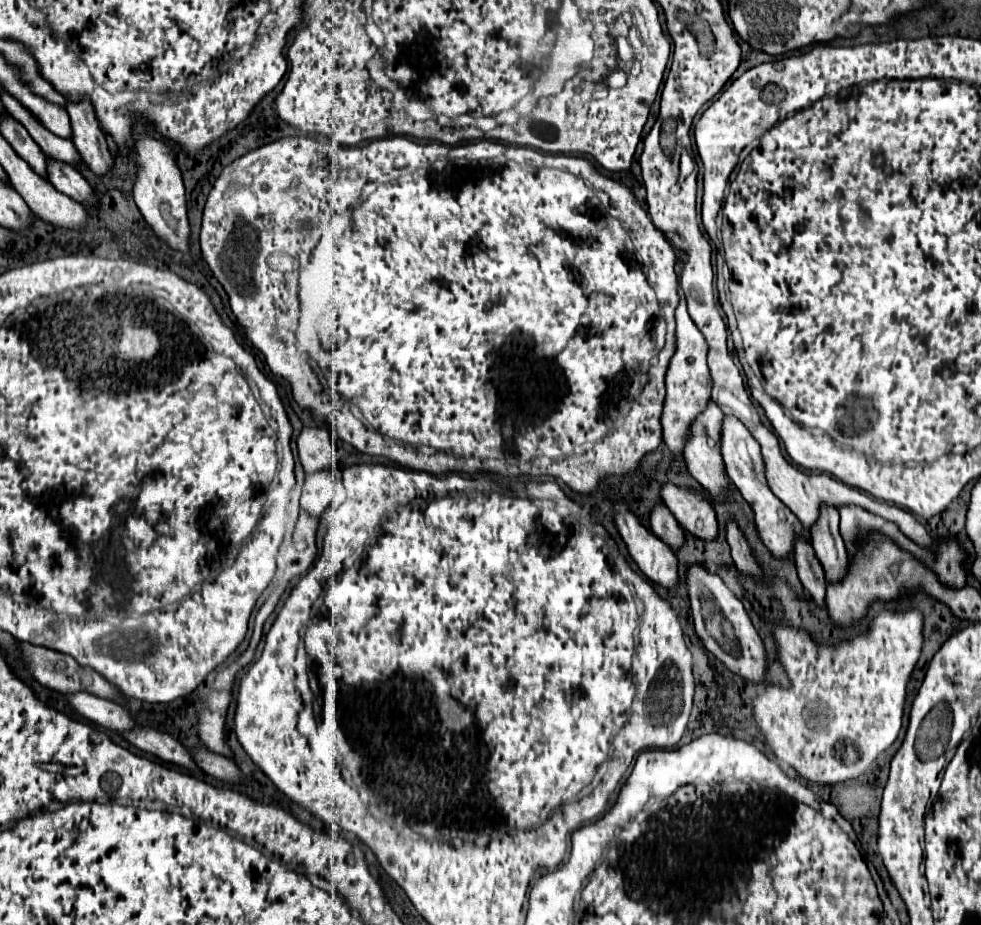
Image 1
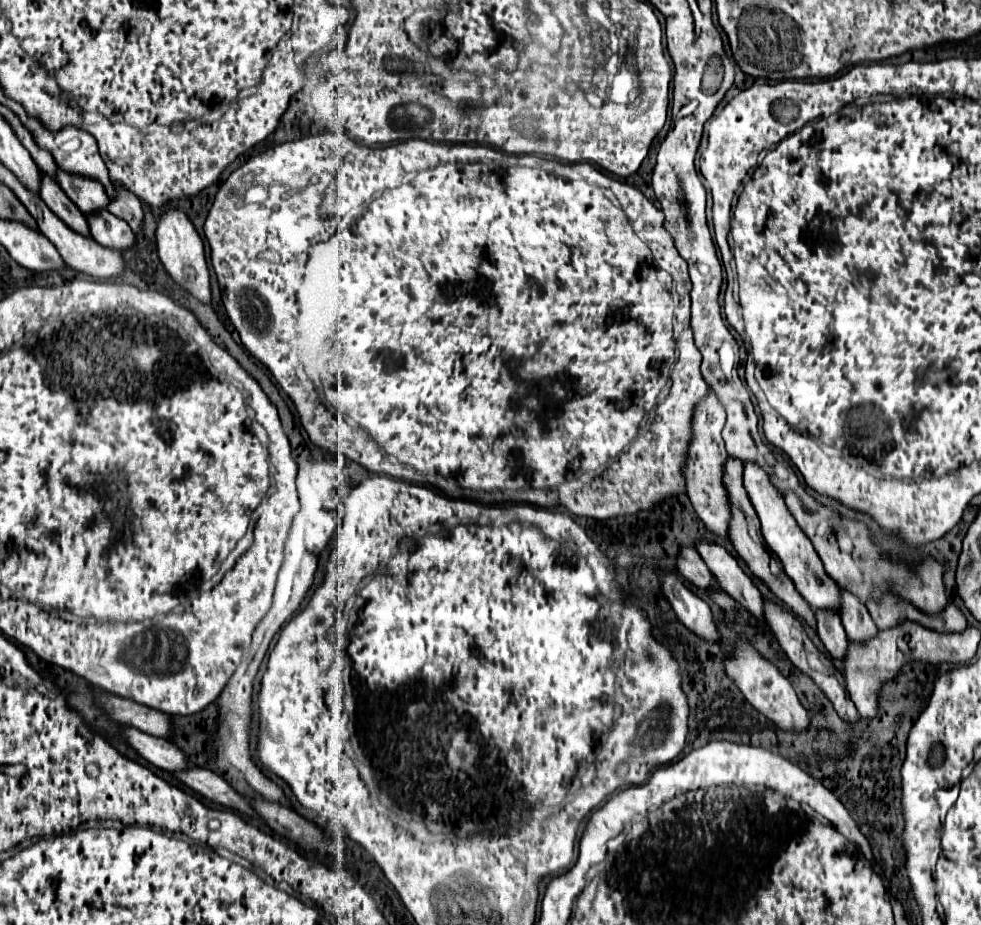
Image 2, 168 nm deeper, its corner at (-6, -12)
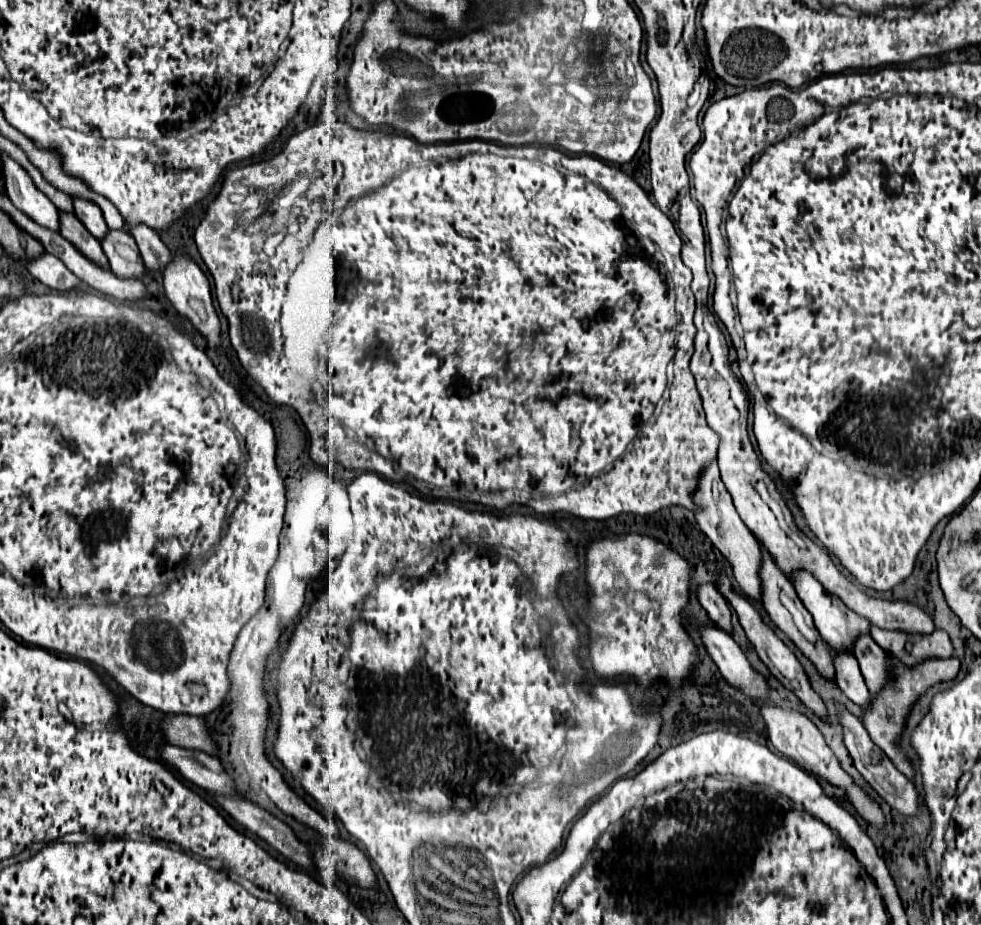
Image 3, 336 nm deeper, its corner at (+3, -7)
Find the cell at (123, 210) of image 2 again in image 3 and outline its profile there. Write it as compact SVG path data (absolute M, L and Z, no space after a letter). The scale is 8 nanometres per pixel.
M144 223L130 225L128 229L132 231L132 237L136 239L144 265L148 269L162 269L170 261L170 249L162 243L160 235L154 229Z

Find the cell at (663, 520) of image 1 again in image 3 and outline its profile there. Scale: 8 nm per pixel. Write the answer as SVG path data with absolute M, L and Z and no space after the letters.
M702 583L696 587L696 597L700 605L708 611L708 617L724 631L730 631L730 605L714 587L714 583Z

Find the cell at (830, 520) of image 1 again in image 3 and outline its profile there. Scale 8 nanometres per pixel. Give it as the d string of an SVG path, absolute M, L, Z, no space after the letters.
M864 633L854 639L852 653L858 659L858 665L866 679L868 689L876 689L876 685L884 681L884 649L876 645L870 633Z

